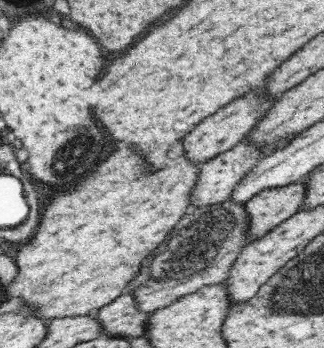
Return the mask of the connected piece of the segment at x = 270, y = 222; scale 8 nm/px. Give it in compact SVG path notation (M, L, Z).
M304 180L297 183L289 183L283 187L274 187L259 191L249 201L244 202L248 215L249 244L259 237L263 237L272 229L275 229L285 219L300 211L304 202L306 187Z

